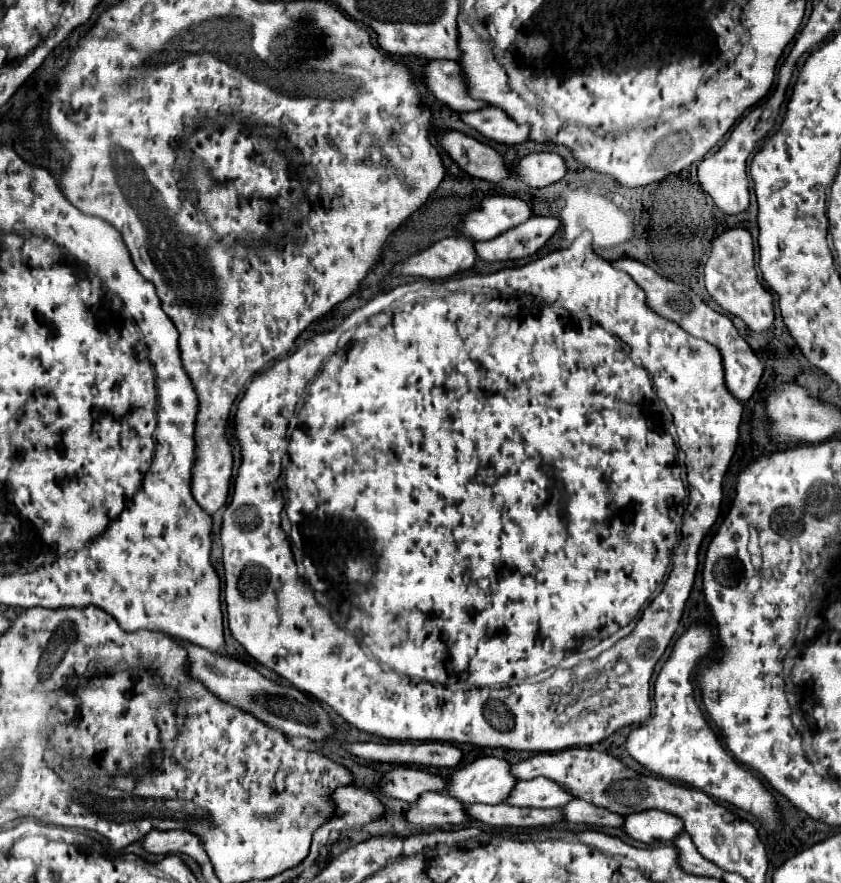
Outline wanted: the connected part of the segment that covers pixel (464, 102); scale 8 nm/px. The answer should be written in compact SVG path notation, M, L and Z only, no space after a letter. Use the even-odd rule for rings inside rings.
M447 59L427 61L423 67L423 83L437 101L441 101L453 111L461 113L485 107L483 101L475 101L465 93L463 73L457 61L447 61Z

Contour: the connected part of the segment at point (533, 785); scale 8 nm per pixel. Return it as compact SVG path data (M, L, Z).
M543 777L533 781L517 781L509 797L503 801L513 807L539 807L539 809L559 809L565 801L571 801L567 793L561 793L553 781L543 781Z

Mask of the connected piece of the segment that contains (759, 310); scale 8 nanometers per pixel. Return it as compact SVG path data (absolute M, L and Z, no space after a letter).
M729 229L713 241L711 255L705 263L705 287L719 307L741 317L751 331L765 331L773 325L773 297L757 279L753 239L745 229Z

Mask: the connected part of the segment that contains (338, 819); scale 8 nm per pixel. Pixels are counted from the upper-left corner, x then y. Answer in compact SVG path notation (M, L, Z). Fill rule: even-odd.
M347 785L347 787L337 787L331 795L335 811L321 825L321 829L317 829L317 849L327 845L331 831L341 831L343 827L359 829L383 815L383 805L379 803L373 791Z

